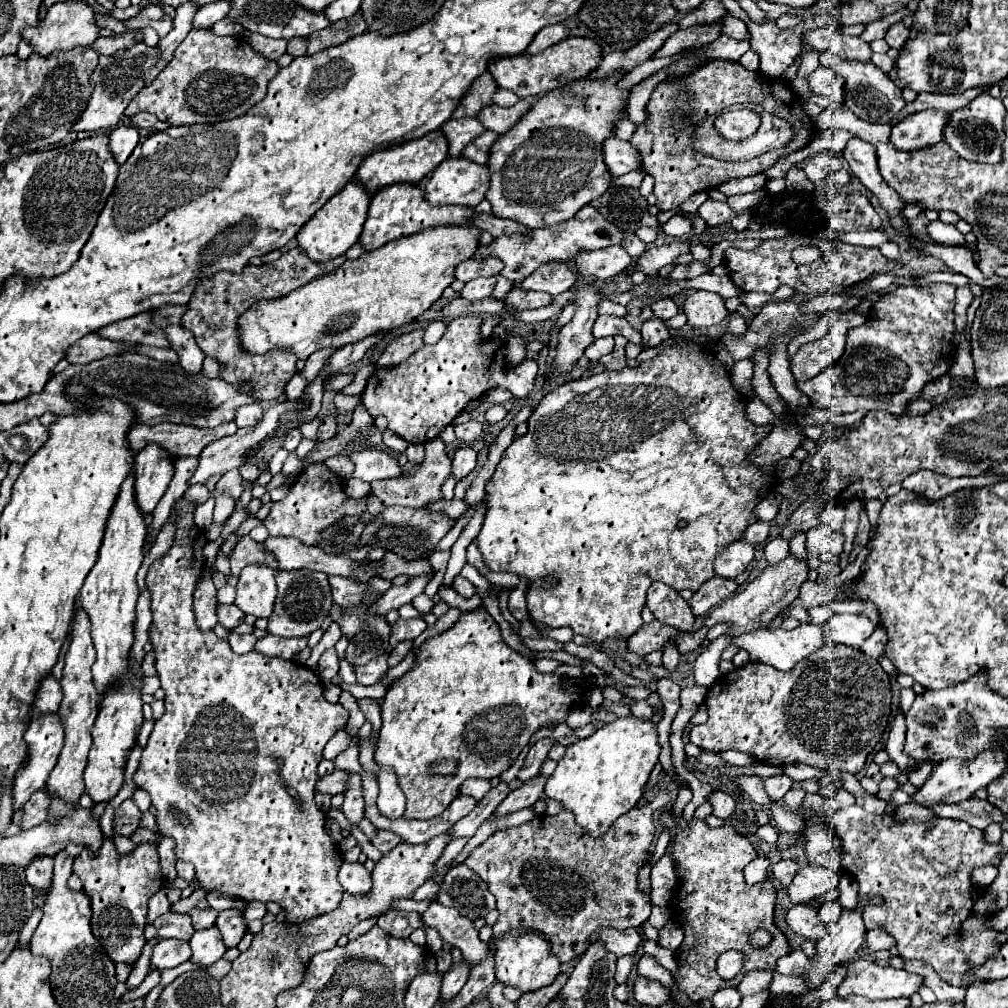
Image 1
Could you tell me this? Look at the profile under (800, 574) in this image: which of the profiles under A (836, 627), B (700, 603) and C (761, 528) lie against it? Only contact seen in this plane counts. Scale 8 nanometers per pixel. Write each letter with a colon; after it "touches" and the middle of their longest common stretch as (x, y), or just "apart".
A: apart
B: touches (721, 602)
C: apart

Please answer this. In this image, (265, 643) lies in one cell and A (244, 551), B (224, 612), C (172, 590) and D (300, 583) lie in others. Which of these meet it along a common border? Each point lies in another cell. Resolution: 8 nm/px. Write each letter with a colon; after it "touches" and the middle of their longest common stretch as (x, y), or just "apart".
A: apart
B: apart
C: touches (272, 656)
D: touches (286, 637)

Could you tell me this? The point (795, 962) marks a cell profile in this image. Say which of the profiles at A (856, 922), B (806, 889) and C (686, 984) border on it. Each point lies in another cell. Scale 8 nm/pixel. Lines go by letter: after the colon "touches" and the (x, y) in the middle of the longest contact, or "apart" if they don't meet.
A: touches (808, 969)
B: apart
C: touches (780, 958)

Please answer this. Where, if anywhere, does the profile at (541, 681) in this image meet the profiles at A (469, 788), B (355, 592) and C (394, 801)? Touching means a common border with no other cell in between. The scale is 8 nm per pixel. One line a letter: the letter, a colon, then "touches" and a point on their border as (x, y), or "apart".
A: touches (471, 778)
B: apart
C: touches (398, 786)

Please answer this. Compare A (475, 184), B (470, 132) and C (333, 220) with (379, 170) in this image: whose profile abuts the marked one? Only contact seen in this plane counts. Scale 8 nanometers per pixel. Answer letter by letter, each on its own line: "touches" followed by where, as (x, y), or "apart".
A: touches (438, 164)
B: touches (447, 140)
C: touches (363, 186)

